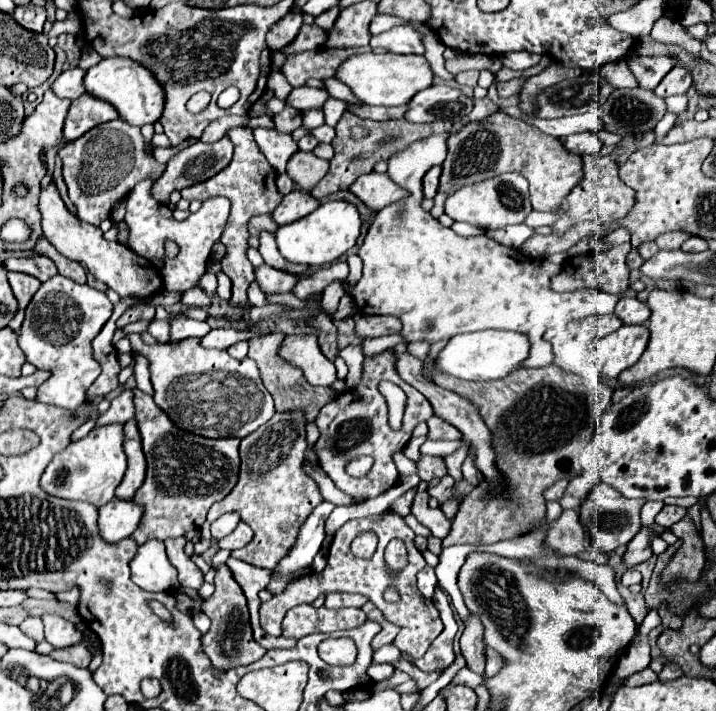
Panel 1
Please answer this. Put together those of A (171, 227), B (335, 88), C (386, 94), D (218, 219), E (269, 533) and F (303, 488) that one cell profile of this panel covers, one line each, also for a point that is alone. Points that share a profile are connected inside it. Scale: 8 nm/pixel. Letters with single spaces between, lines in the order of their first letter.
A D
B
C
E F

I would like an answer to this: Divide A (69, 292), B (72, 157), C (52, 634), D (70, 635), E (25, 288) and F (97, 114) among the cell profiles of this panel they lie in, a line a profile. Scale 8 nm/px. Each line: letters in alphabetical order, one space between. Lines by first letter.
A
B
C D
E
F

